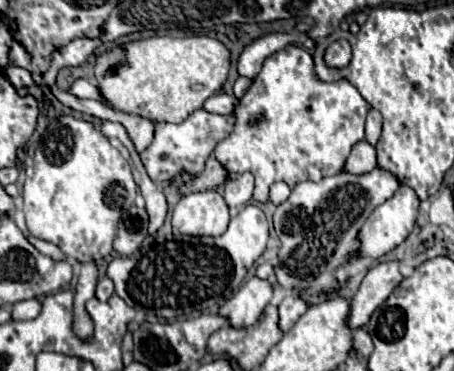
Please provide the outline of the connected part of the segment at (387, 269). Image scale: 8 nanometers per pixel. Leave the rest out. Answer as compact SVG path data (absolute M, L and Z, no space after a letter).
M390 260L390 262L380 262L368 270L356 296L352 298L352 310L350 310L350 318L348 318L348 326L352 330L362 328L370 320L372 312L402 282L404 276L400 274L398 266L400 266L398 262Z

